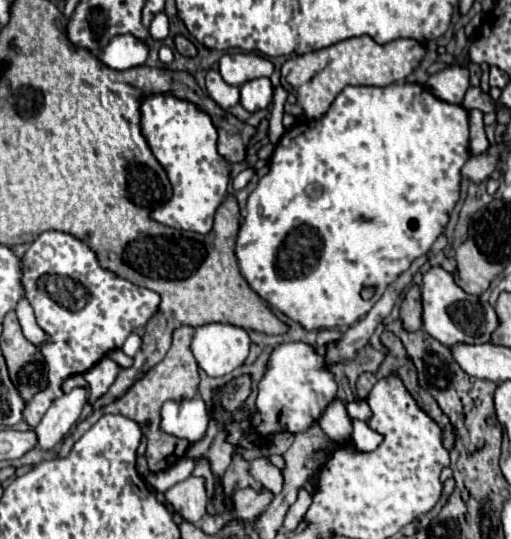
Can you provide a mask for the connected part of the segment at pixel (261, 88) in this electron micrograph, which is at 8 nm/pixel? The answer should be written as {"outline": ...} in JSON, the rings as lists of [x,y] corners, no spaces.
{"outline":[[[260,77],[260,79],[252,79],[248,83],[244,83],[240,87],[240,103],[246,111],[254,113],[254,111],[260,111],[260,109],[266,109],[270,103],[272,103],[272,95],[274,95],[274,89],[272,89],[272,83],[268,77]]]}

